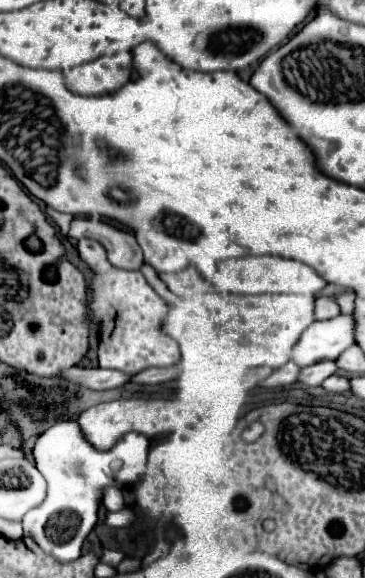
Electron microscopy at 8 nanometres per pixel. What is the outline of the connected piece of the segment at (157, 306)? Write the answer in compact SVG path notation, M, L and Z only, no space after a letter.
M80 239L78 241L78 251L80 251L80 257L96 273L94 279L92 279L94 295L92 295L92 303L90 303L90 315L100 327L100 345L98 345L98 363L100 363L100 367L120 369L120 371L126 371L126 373L140 373L148 367L174 365L180 359L180 349L178 349L178 343L162 331L162 321L168 313L166 301L146 283L146 279L140 271L126 271L126 269L118 269L118 267L110 265L110 261L106 259L104 247L98 241Z

